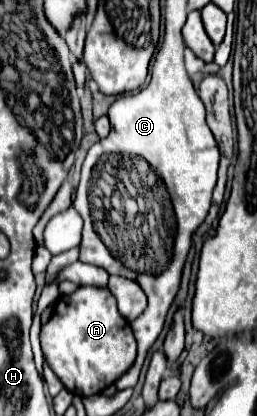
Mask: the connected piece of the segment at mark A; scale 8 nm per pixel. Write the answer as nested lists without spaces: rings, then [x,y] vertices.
[[[80,287],[56,301],[54,313],[40,329],[42,355],[64,387],[78,397],[102,393],[130,369],[137,355],[137,343],[128,321],[118,313],[108,289]]]

